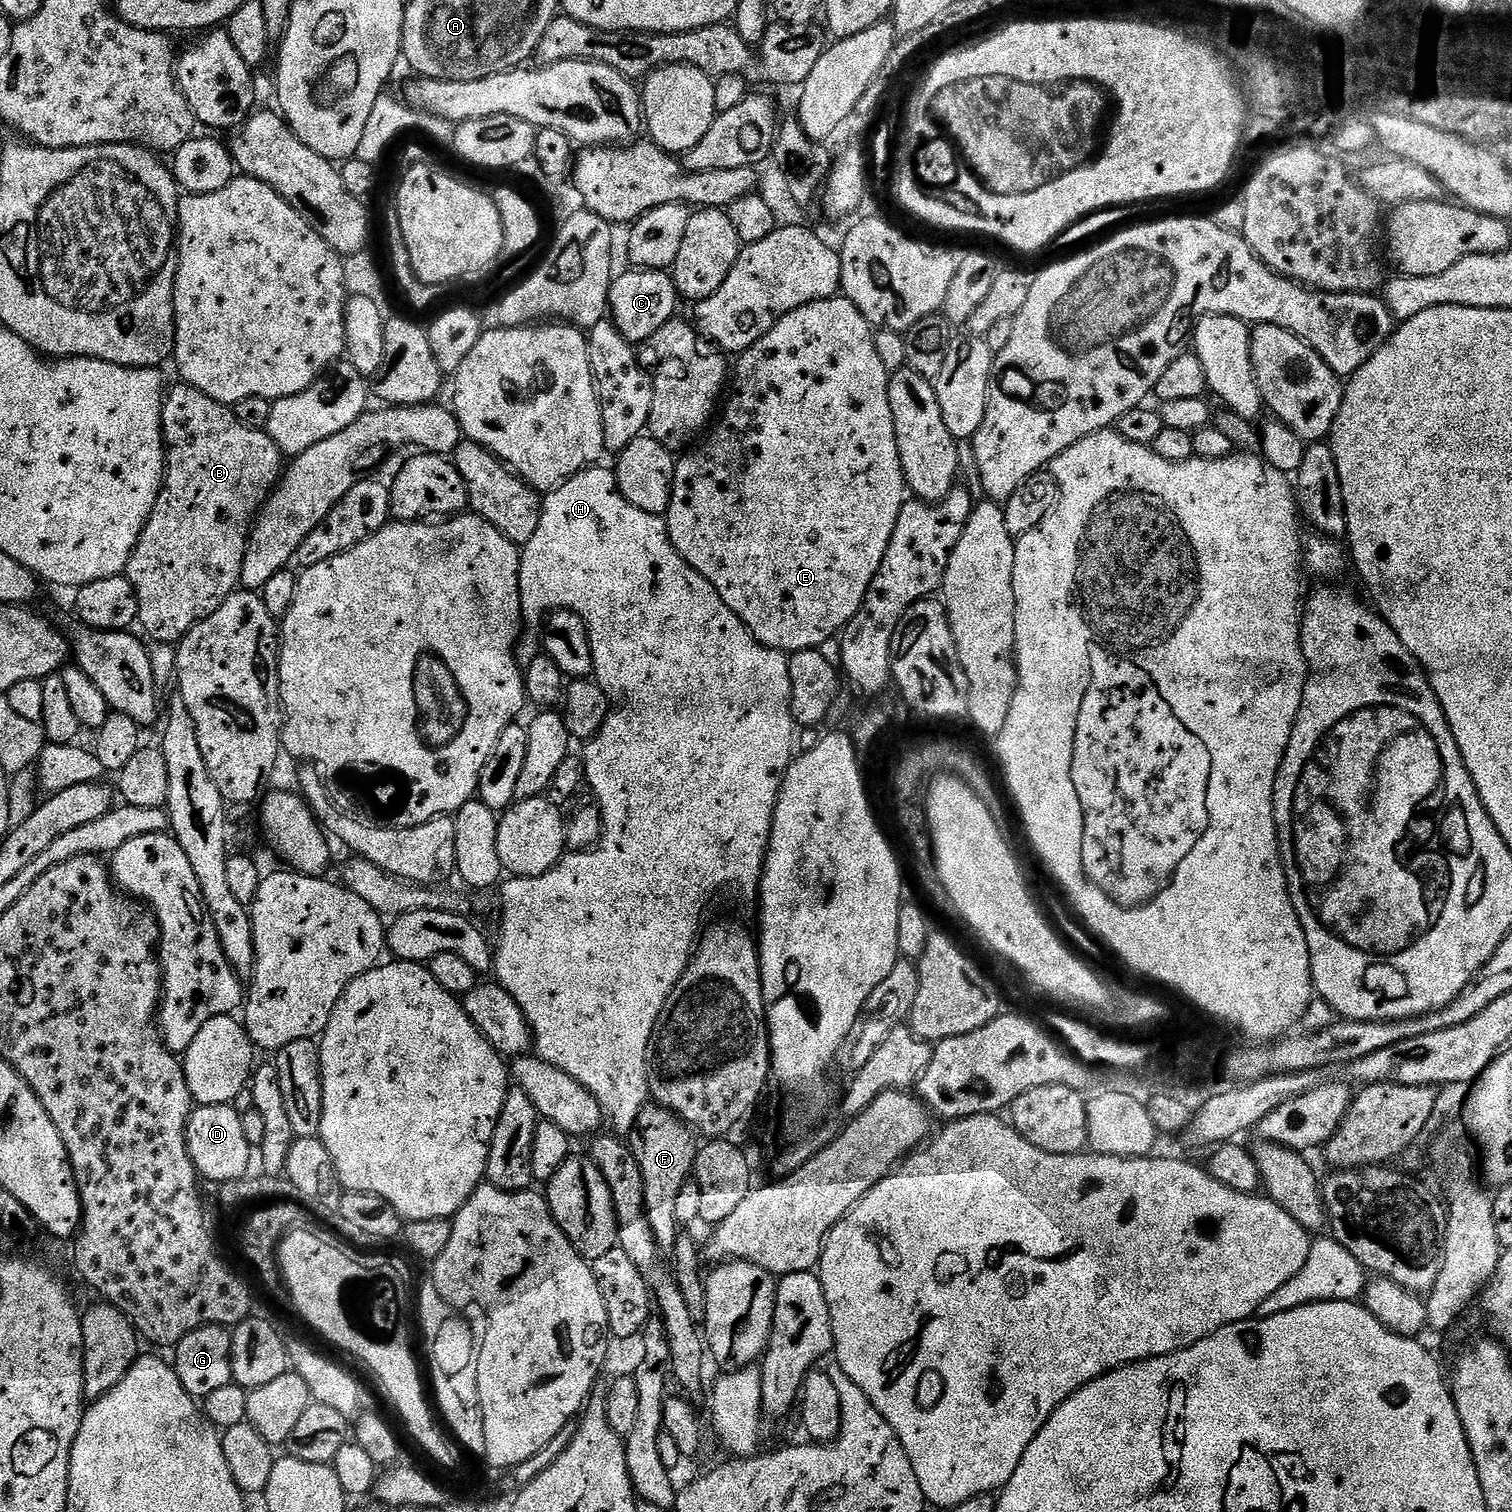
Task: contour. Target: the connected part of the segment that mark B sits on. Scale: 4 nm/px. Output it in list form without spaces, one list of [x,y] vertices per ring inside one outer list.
[[[189,384],[177,385],[173,392],[171,389],[165,395],[162,410],[166,449],[164,487],[126,569],[128,581],[138,594],[138,624],[144,627],[143,635],[156,644],[173,646],[179,645],[195,624],[210,618],[210,614],[240,588],[248,537],[252,535],[260,509],[282,475],[282,453],[267,431],[242,426],[229,405],[214,402],[214,398],[202,394],[202,390],[194,390]]]

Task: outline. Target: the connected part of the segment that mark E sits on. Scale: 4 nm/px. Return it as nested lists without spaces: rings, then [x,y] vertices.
[[[840,294],[781,316],[762,339],[739,353],[737,360],[740,361],[736,364],[736,377],[730,380],[730,388],[736,393],[728,401],[723,401],[720,421],[719,416],[715,421],[716,429],[714,424],[707,433],[709,436],[705,444],[697,443],[688,450],[693,452],[685,451],[685,456],[681,455],[677,459],[672,497],[666,513],[668,533],[678,554],[682,554],[682,558],[686,558],[686,562],[694,566],[694,570],[698,570],[698,574],[702,574],[702,578],[714,586],[714,590],[718,590],[718,598],[722,598],[722,602],[726,602],[726,606],[738,614],[738,618],[750,630],[750,634],[754,634],[759,644],[785,654],[801,652],[807,648],[819,649],[824,646],[820,644],[826,643],[831,636],[839,637],[854,614],[858,614],[866,598],[866,590],[870,590],[870,582],[874,582],[882,566],[882,558],[886,558],[898,514],[906,502],[906,485],[898,454],[894,414],[890,414],[890,373],[878,358],[872,325],[858,310],[858,306],[854,306],[854,302],[844,299]]]

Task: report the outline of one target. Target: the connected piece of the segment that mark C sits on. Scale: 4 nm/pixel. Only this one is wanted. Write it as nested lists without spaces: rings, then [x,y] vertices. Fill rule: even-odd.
[[[636,268],[615,277],[608,295],[608,311],[616,328],[633,346],[643,345],[667,320],[677,315],[678,297],[671,275],[658,268]]]

